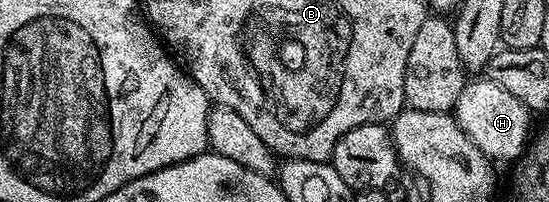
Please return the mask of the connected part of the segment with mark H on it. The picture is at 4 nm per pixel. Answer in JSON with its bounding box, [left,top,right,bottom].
[452,79,532,163]

